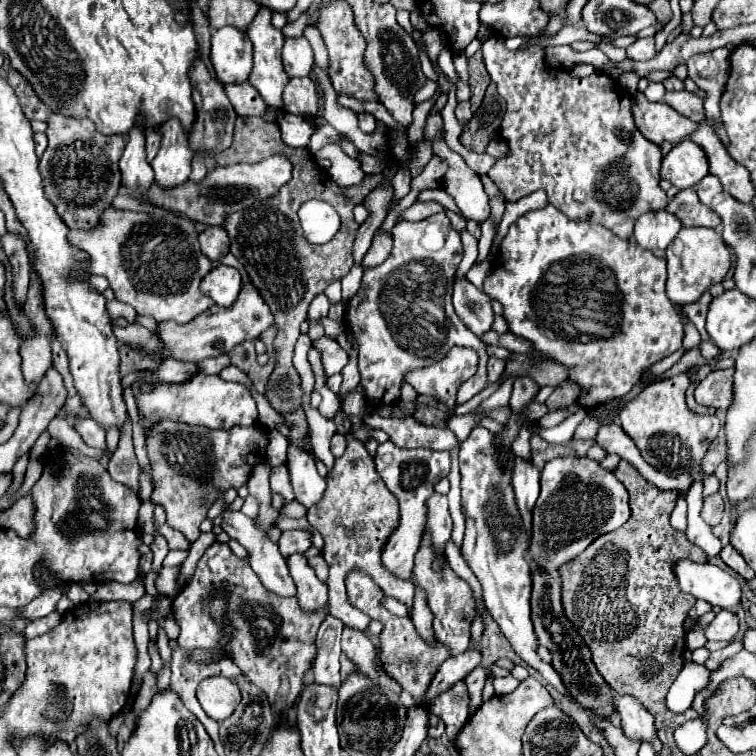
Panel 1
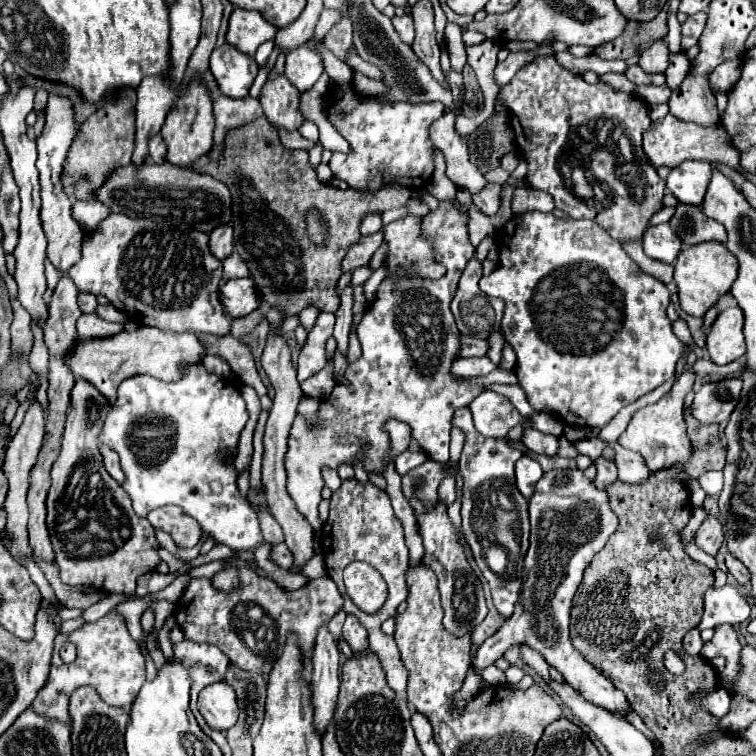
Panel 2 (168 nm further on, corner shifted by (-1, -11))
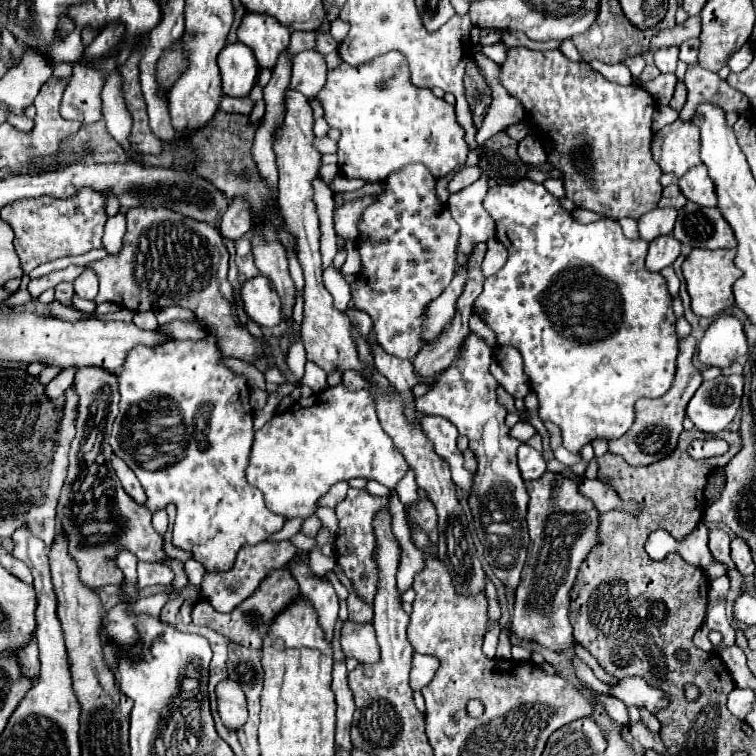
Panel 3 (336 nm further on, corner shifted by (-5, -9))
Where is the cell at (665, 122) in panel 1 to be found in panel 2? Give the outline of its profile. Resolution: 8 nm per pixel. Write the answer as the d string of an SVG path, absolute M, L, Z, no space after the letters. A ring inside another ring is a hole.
M670 113L664 119L654 121L650 125L650 129L646 129L646 133L644 133L644 153L648 155L648 161L654 167L668 165L670 169L680 165L686 159L706 159L710 163L722 161L732 169L736 169L738 161L740 161L738 149L730 143L730 137L728 137L728 133L724 133L724 127L720 123L710 125L710 127L702 127L702 125L680 121Z

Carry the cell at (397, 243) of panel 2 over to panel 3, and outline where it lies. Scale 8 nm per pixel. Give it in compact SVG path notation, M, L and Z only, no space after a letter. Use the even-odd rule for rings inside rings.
M412 163L390 173L390 177L386 177L382 183L384 191L376 195L374 203L364 209L358 221L356 247L360 253L362 271L356 275L356 281L350 285L354 307L370 315L378 345L386 353L398 359L414 359L418 351L424 347L422 331L424 331L426 307L438 295L442 295L442 291L450 285L454 271L458 267L456 253L458 253L460 227L452 219L448 207L438 201L436 181L438 179L422 163Z

